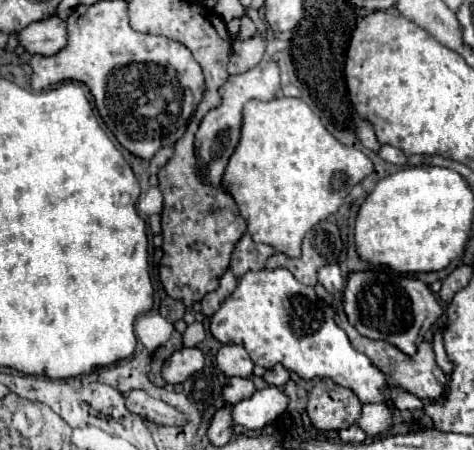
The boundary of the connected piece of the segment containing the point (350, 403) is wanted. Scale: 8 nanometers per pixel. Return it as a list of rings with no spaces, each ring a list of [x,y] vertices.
[[[319,380],[313,390],[309,392],[309,400],[307,400],[307,414],[311,418],[311,424],[317,430],[347,430],[349,426],[353,426],[357,422],[357,418],[361,416],[361,402],[357,398],[357,394],[353,394],[353,390],[337,386],[333,380]]]

